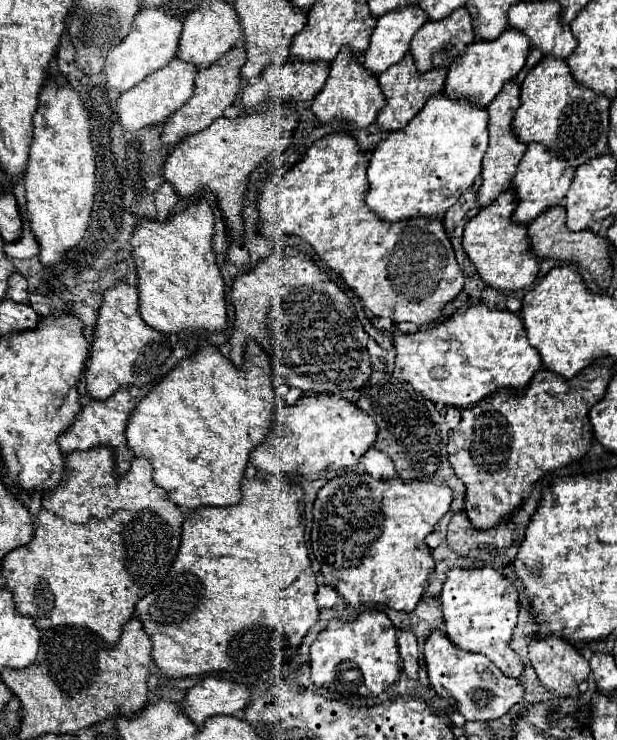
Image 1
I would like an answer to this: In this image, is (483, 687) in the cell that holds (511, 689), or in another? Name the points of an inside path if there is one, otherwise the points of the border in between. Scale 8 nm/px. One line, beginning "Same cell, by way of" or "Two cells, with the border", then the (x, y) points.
Same cell, by way of (496, 690)

